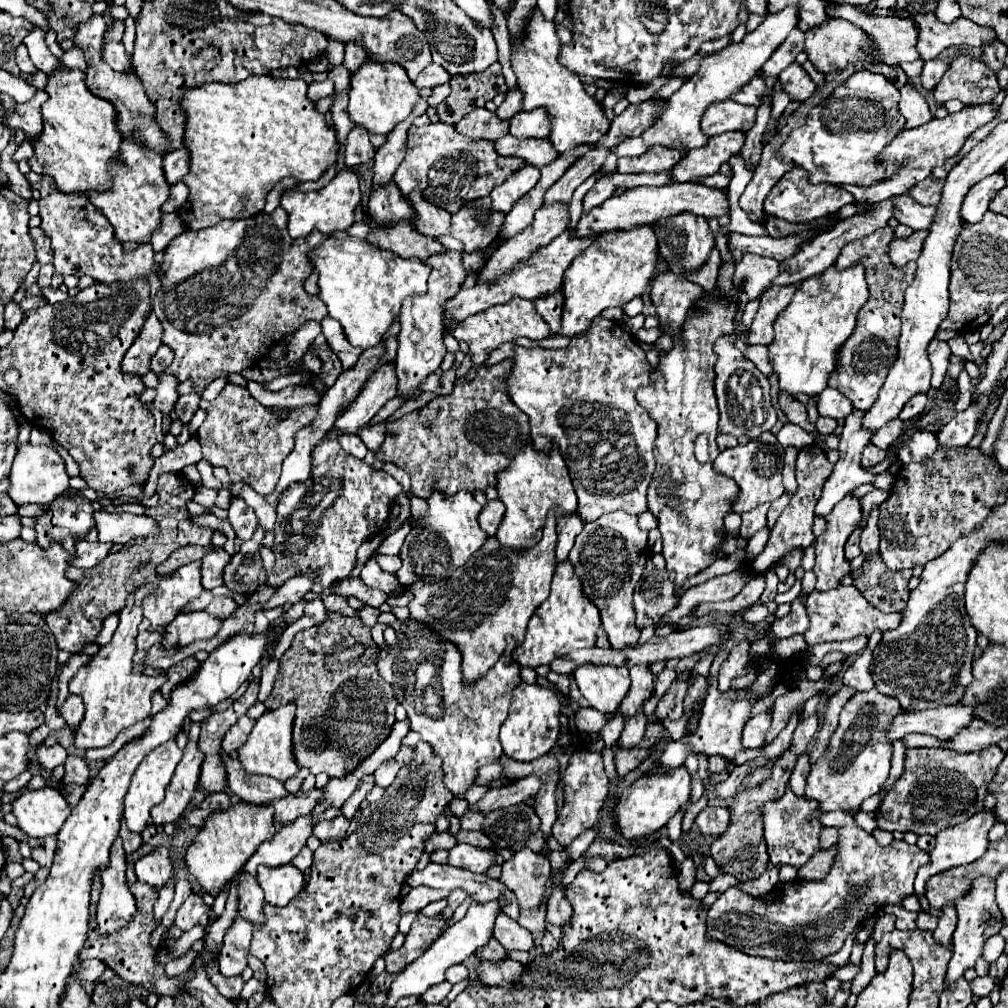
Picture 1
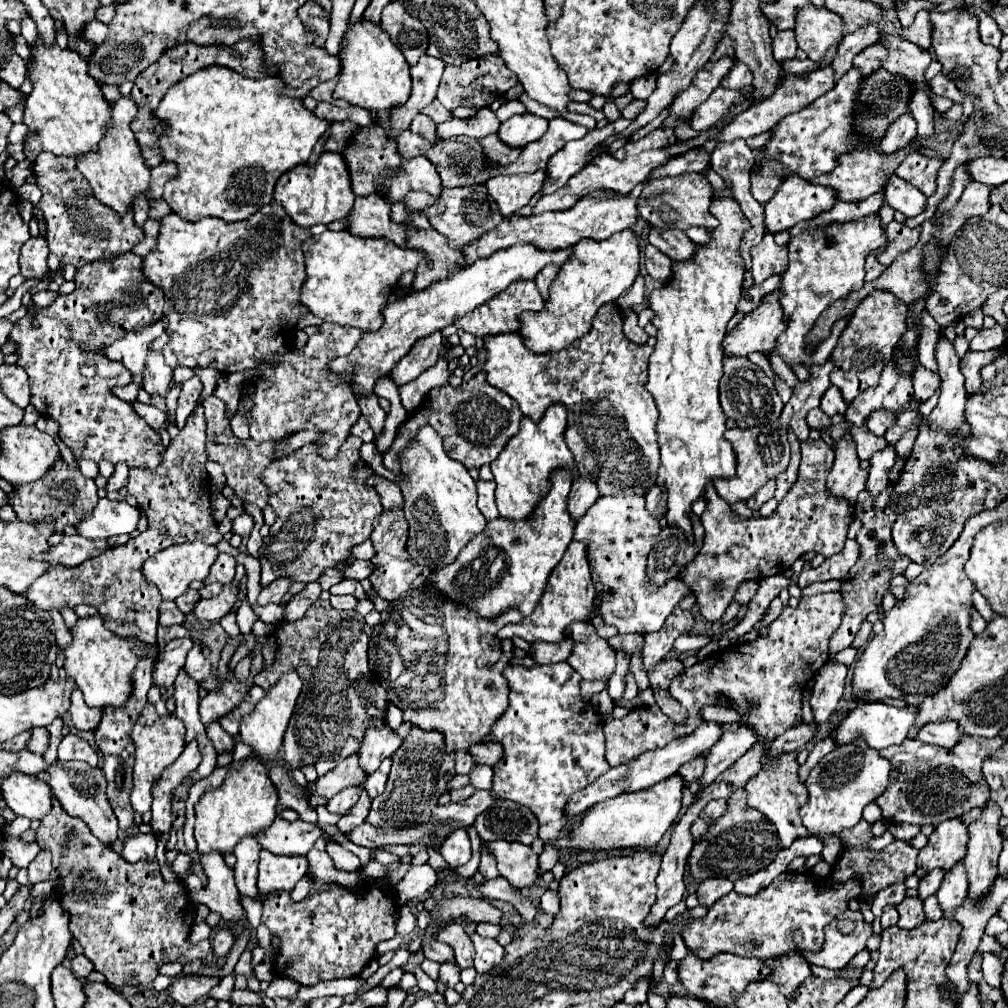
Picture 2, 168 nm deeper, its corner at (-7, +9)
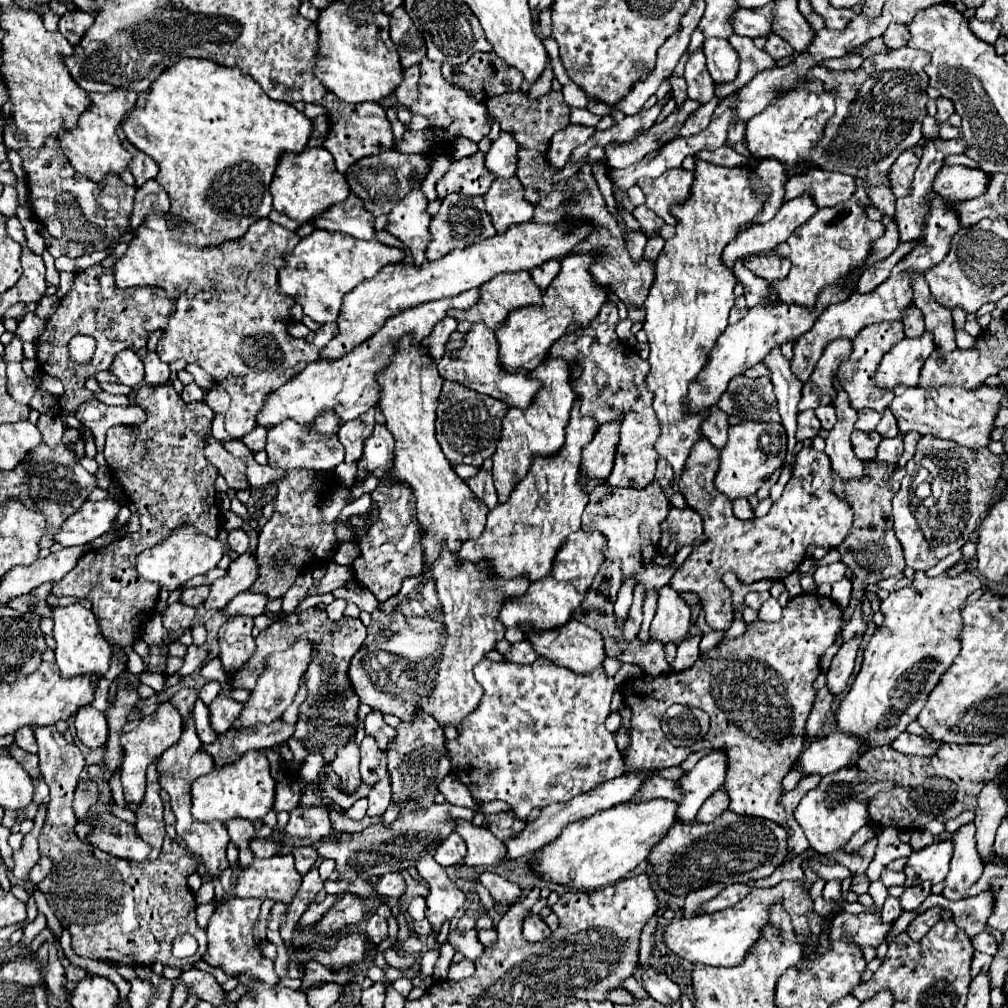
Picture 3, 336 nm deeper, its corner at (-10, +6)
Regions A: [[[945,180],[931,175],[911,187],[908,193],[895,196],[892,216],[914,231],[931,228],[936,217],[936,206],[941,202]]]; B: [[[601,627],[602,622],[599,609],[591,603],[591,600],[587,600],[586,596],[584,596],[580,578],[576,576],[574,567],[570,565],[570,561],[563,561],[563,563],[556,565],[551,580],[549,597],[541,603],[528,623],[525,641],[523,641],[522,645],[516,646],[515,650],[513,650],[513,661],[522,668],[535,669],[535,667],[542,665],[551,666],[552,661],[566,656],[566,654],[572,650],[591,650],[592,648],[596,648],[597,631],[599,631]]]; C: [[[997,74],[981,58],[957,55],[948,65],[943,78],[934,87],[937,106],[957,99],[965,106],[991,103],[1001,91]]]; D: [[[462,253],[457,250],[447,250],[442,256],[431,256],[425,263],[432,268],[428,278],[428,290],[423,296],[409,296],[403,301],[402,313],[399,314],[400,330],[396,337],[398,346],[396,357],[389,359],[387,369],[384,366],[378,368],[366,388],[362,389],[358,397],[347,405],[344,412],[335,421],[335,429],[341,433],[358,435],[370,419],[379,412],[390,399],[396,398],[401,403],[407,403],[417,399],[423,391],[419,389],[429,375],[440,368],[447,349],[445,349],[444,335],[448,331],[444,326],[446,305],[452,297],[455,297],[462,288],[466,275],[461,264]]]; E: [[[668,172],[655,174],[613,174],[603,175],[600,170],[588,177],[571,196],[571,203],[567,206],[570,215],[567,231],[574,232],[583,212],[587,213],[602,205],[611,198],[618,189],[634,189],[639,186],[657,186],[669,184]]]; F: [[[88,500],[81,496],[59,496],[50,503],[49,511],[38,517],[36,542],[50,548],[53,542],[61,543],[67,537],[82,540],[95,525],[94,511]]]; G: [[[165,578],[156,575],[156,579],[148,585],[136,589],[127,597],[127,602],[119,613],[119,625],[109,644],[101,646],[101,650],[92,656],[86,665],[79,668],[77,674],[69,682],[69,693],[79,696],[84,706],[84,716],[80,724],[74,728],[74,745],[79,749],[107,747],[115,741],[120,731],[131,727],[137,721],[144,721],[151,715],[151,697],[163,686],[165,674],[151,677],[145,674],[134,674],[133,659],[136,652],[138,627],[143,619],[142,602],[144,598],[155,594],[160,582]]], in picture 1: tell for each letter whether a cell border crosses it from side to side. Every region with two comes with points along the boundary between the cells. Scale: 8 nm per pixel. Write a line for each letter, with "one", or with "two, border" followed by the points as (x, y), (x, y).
A: two, border (908, 193), (919, 204), (935, 206)
B: one
C: one
D: two, border (393, 359), (395, 378), (396, 397)
E: two, border (602, 174), (583, 196), (581, 201), (583, 211)
F: one
G: one

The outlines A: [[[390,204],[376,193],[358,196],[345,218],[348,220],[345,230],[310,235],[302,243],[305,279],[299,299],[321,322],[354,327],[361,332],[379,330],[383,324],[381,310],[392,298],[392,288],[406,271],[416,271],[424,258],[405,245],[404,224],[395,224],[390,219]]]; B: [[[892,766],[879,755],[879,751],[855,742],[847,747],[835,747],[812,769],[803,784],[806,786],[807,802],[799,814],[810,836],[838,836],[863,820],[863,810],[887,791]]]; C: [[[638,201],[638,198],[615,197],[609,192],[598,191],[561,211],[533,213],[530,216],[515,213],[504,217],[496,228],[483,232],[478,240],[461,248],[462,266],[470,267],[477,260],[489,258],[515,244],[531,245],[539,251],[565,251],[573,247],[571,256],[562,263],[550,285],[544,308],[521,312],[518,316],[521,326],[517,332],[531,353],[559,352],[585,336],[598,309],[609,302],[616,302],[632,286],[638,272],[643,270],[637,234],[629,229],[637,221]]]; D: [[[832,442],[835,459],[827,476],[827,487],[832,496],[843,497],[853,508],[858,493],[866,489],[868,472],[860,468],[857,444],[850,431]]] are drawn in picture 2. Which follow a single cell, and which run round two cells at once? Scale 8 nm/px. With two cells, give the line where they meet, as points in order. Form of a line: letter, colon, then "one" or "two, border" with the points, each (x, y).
A: two, border (345, 230), (362, 237), (390, 239), (398, 245), (405, 246)
B: one
C: two, border (628, 229), (618, 231), (603, 239), (583, 238), (573, 247)
D: one

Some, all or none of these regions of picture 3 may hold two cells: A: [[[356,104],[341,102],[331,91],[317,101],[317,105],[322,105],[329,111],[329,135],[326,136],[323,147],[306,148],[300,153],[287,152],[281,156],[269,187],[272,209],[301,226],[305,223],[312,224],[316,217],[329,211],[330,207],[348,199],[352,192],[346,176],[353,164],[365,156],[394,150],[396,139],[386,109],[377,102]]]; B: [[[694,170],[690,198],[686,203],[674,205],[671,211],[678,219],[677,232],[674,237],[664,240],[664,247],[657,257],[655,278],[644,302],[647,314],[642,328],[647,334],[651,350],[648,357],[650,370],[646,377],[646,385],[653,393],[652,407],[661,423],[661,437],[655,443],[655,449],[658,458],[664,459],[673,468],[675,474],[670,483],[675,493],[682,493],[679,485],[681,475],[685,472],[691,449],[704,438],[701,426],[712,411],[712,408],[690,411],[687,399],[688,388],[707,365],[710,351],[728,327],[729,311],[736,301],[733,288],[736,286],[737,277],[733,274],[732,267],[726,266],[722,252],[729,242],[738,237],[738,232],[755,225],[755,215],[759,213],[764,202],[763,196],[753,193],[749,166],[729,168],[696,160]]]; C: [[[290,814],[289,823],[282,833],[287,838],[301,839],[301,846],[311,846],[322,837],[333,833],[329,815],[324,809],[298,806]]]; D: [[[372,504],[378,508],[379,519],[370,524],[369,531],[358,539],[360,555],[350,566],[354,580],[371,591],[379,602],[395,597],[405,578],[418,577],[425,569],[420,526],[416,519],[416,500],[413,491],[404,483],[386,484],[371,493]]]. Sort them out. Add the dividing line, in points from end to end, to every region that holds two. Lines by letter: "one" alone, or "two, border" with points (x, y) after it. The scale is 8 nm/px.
A: two, border (323, 147), (332, 157), (335, 167), (345, 176)
B: one
C: one
D: one

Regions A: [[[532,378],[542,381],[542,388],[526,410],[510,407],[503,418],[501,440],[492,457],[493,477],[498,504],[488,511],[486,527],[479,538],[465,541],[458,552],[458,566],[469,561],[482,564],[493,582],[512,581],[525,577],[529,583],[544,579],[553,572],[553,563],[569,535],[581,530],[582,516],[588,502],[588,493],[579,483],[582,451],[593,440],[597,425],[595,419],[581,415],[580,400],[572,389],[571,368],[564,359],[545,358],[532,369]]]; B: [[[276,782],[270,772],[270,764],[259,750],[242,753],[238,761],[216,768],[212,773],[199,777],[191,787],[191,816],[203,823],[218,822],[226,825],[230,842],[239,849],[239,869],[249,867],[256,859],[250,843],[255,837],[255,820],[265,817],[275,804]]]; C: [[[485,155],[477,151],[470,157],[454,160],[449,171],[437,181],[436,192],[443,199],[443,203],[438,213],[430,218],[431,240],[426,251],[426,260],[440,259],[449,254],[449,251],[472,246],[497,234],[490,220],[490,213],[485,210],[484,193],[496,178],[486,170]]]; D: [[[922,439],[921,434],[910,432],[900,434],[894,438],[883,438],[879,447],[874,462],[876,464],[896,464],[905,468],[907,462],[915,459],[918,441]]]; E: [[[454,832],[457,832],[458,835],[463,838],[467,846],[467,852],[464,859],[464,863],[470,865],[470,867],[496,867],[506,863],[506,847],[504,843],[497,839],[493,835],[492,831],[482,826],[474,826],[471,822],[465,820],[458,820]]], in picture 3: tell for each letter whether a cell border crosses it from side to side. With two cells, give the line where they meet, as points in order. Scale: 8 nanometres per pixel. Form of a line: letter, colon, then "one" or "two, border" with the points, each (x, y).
A: two, border (576, 398), (564, 428), (563, 446), (553, 455), (536, 457), (508, 500), (498, 504)
B: two, border (253, 822), (237, 817), (232, 818), (226, 825)
C: two, border (483, 195), (465, 196), (454, 192), (442, 198)
D: two, border (902, 434), (903, 451), (896, 464)
E: one

